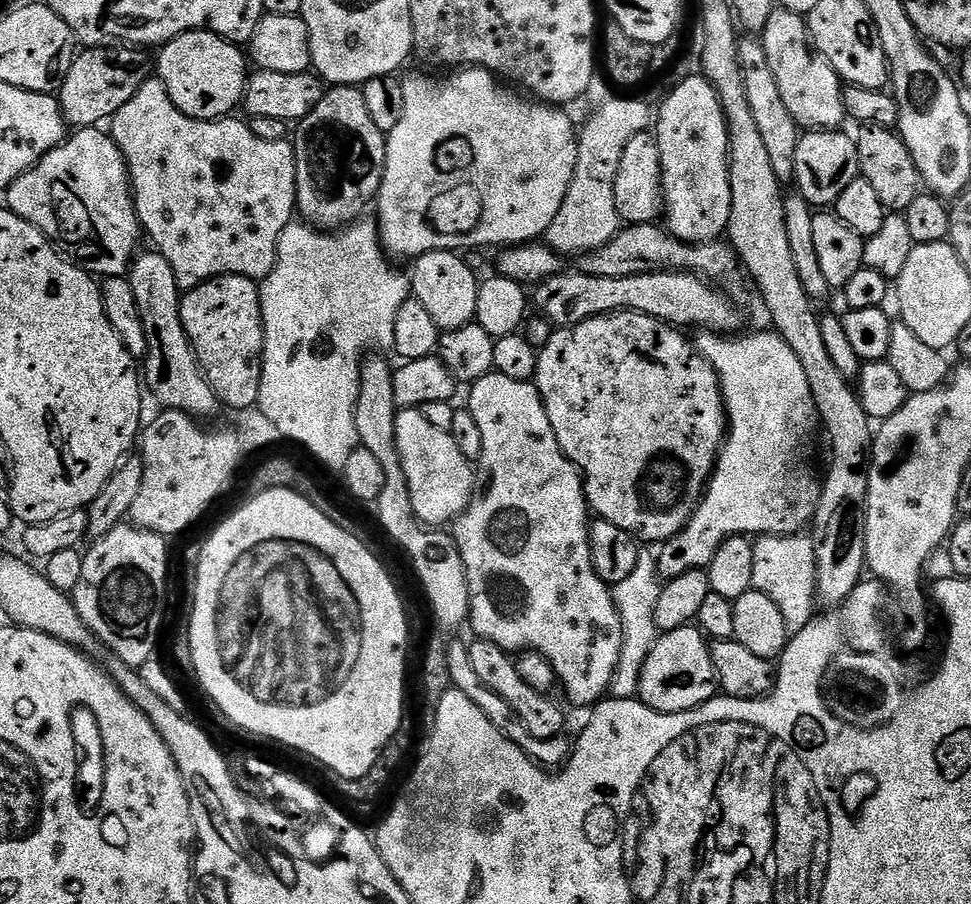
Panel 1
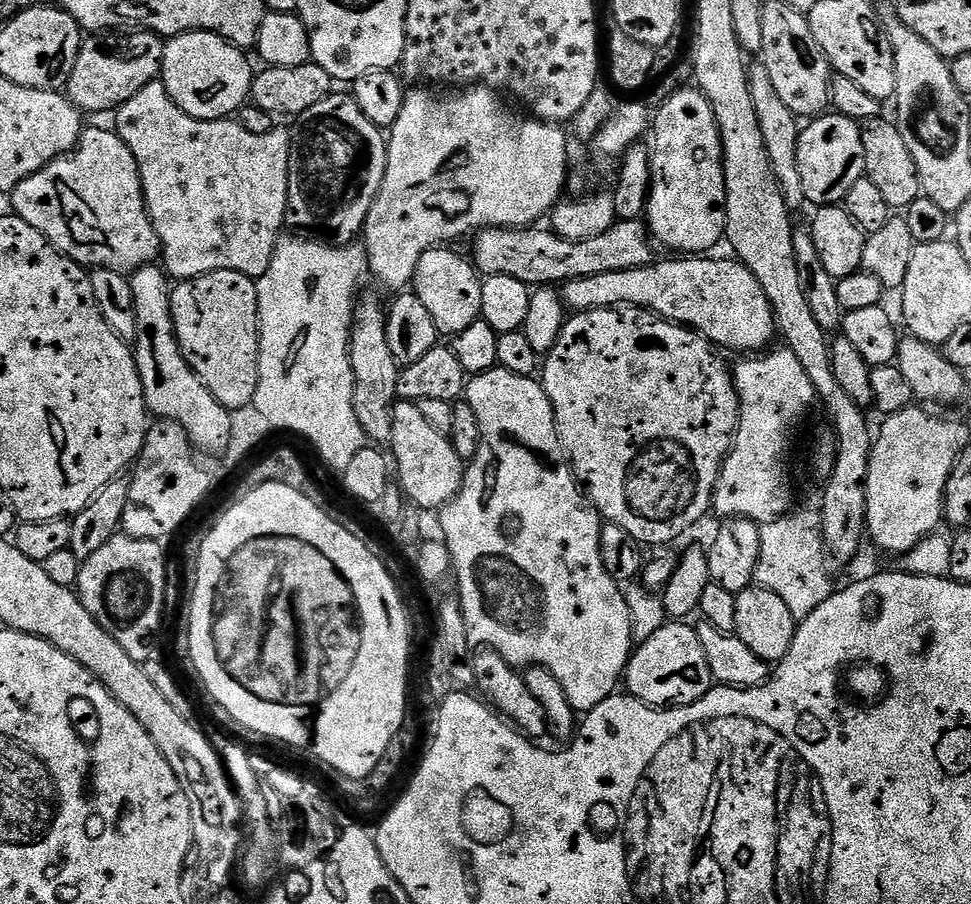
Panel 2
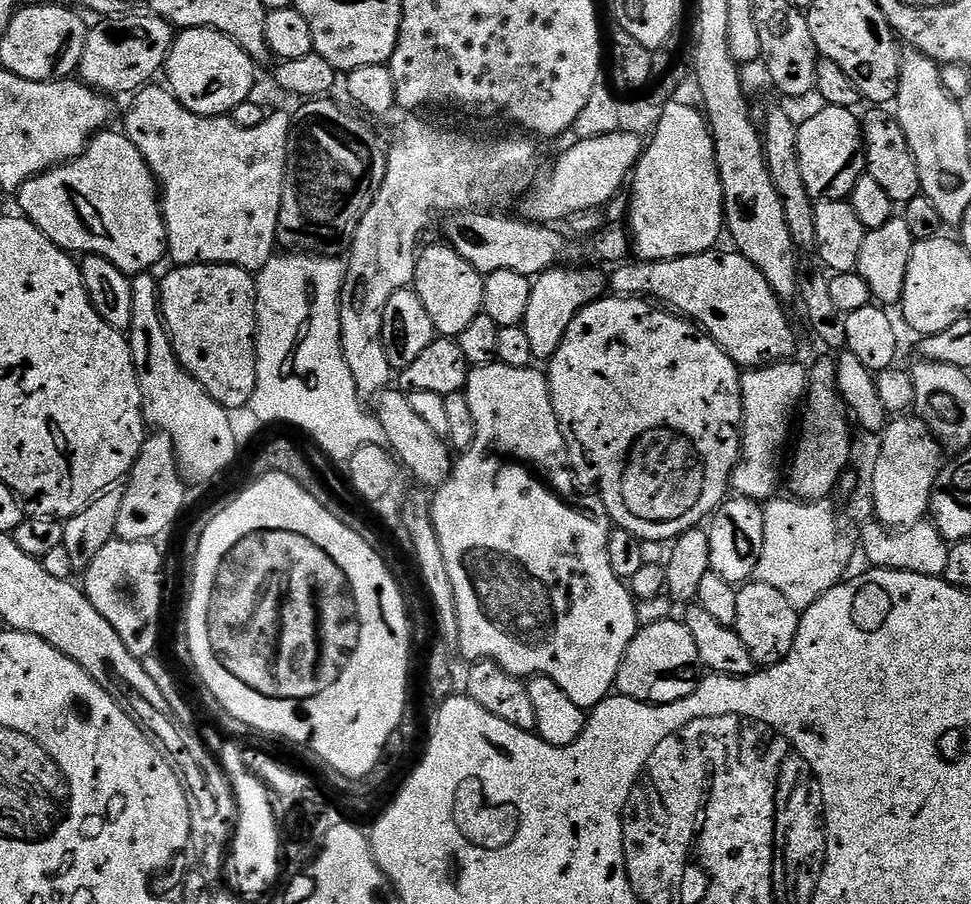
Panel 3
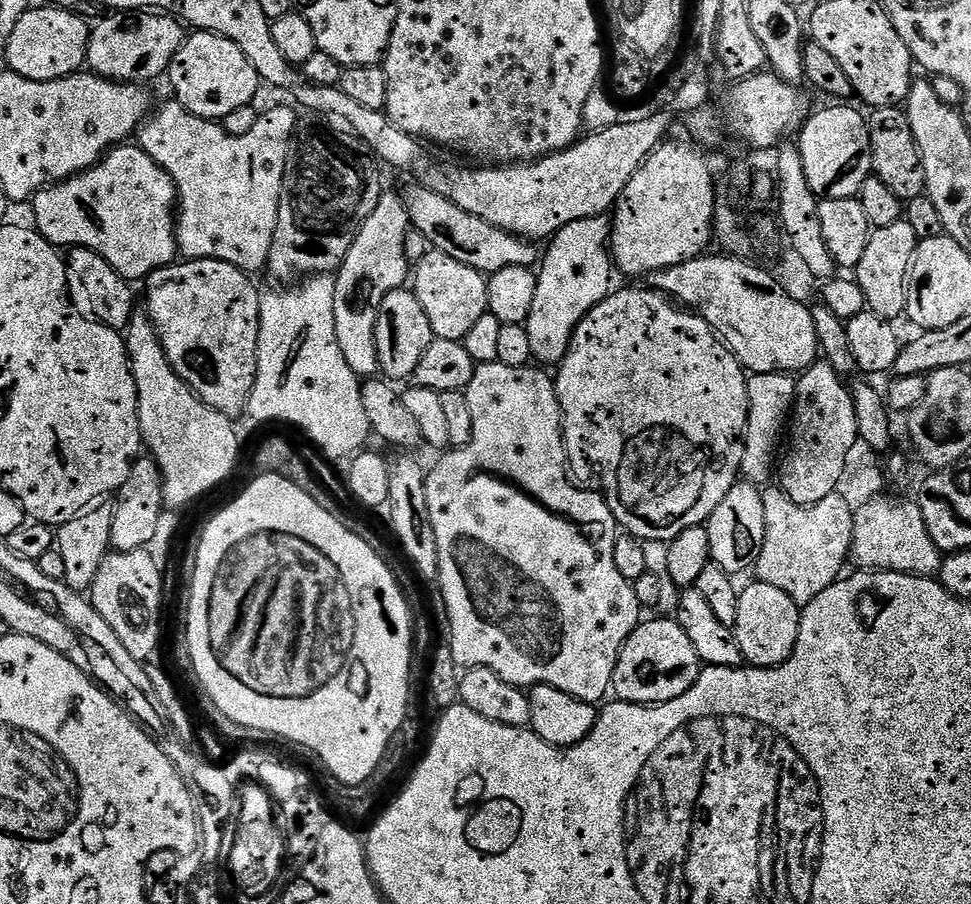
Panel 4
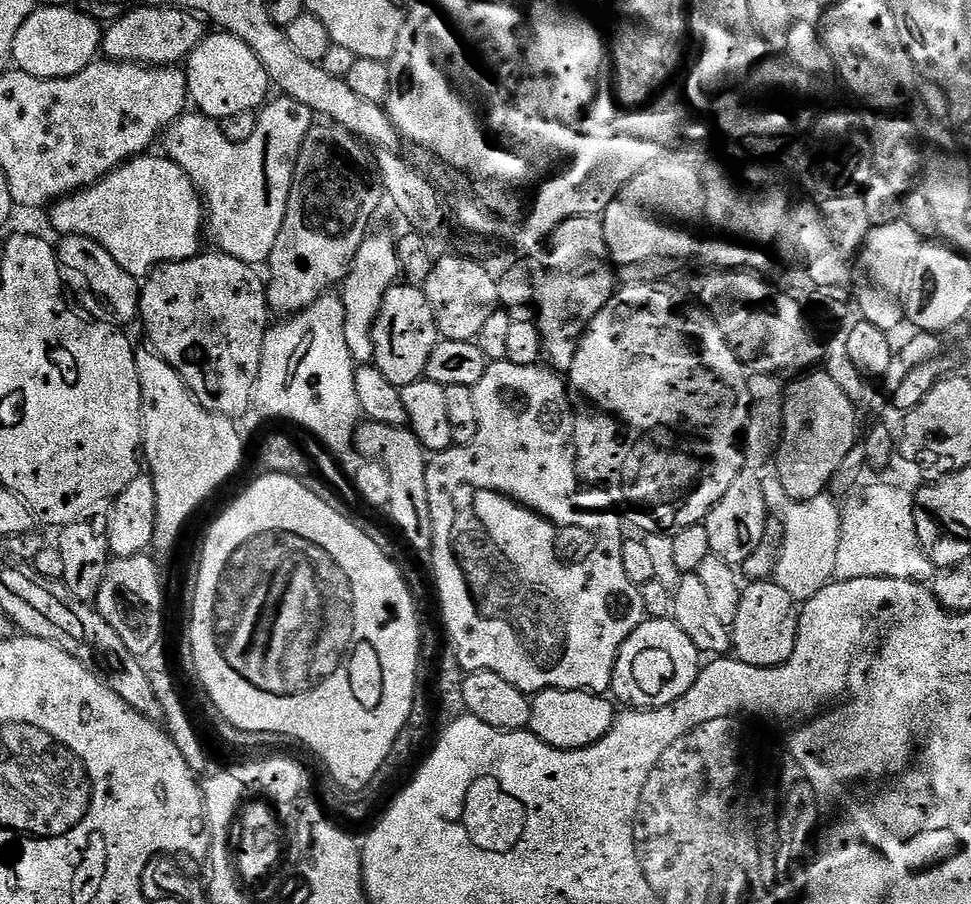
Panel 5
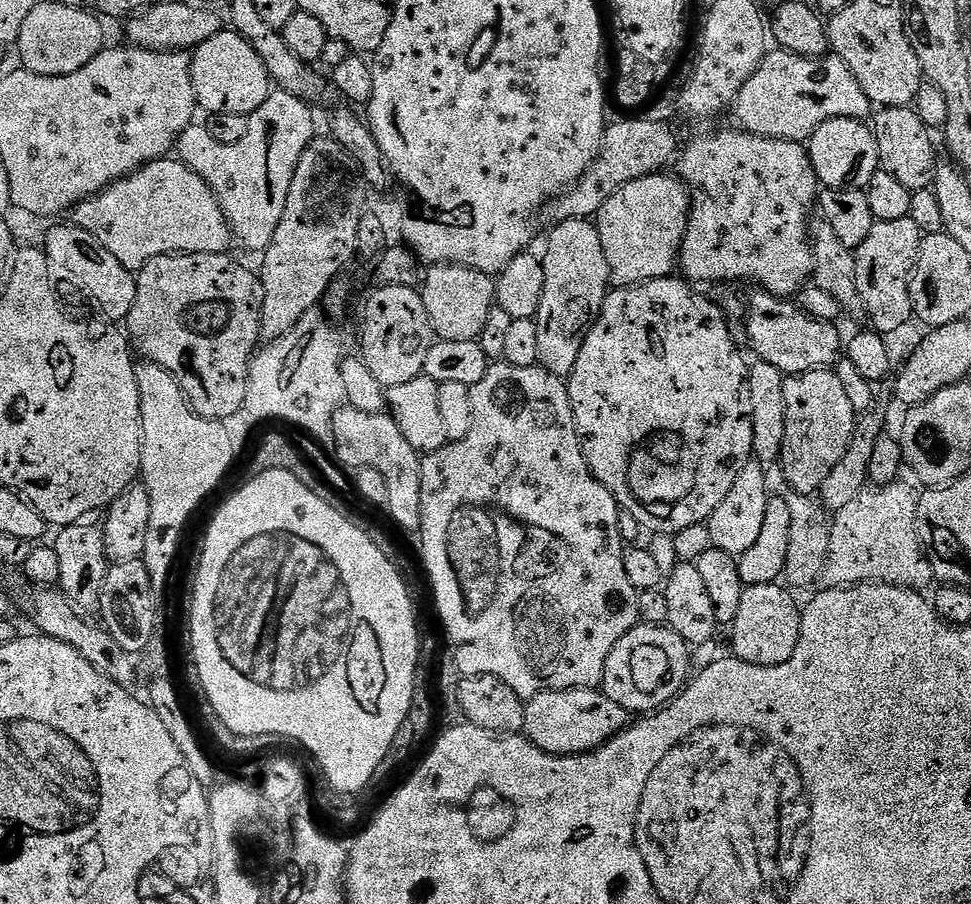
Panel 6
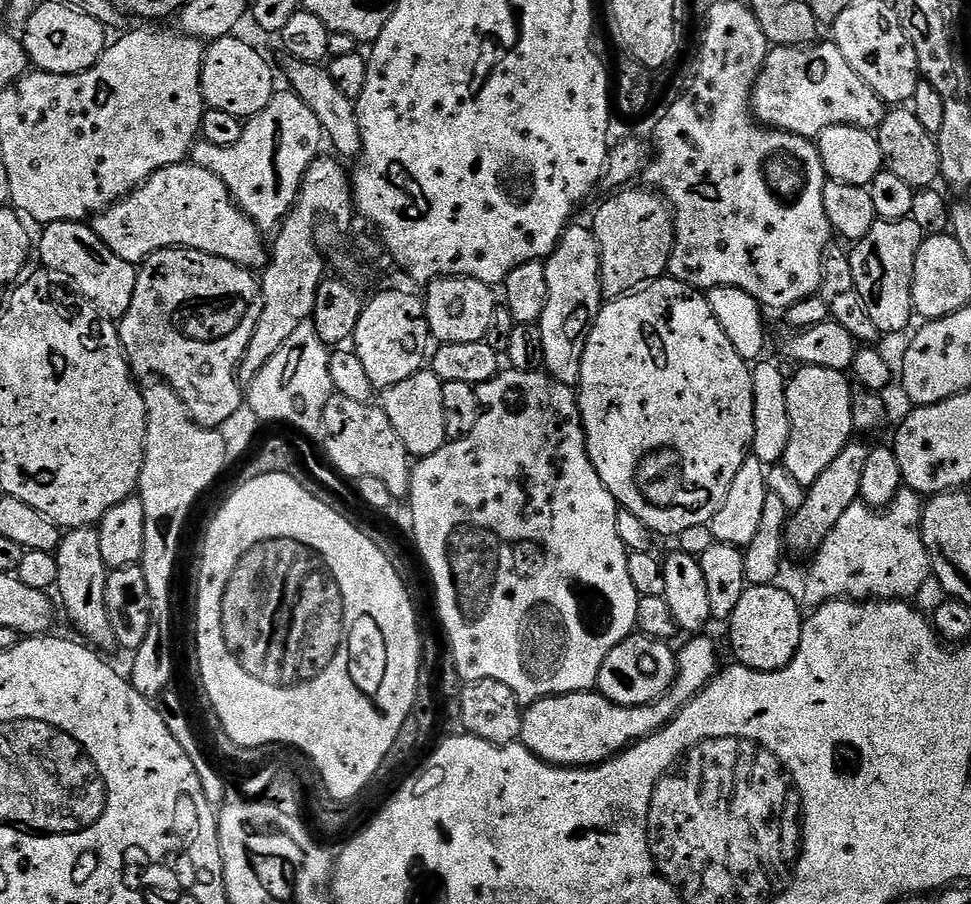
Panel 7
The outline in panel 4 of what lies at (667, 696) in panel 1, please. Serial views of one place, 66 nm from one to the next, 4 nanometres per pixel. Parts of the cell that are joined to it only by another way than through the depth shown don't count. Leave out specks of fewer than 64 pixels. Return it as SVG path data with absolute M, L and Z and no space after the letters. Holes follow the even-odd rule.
M674 618L653 619L636 625L616 660L611 691L615 699L625 700L627 704L651 706L670 702L686 694L702 671L698 654L679 622Z

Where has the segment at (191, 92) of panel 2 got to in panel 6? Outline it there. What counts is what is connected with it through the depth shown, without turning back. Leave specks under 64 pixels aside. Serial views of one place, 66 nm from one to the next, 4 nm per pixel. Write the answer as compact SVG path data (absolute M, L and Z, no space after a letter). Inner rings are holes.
M221 30L209 41L202 42L191 53L192 81L197 105L208 114L242 114L251 116L266 102L270 77L262 58L252 45L235 30Z

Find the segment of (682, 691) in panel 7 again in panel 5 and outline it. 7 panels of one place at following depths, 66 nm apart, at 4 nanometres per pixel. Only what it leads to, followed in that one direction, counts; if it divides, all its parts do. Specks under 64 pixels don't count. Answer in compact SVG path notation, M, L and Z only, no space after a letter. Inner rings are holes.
M557 688L537 692L531 697L532 713L528 728L539 740L546 742L552 748L560 748L563 752L572 752L575 748L585 748L601 740L612 729L614 723L613 701L604 699L608 698L594 692L575 692Z

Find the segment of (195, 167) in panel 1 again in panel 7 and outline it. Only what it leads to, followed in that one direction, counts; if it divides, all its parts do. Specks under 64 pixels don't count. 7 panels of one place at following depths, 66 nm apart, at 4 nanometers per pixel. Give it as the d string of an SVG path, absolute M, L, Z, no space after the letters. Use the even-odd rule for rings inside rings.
M280 90L257 116L244 124L242 138L238 138L234 146L197 142L192 146L190 160L222 178L238 207L261 232L268 234L295 204L306 170L321 155L320 140L322 142L322 131L314 110L295 92Z

